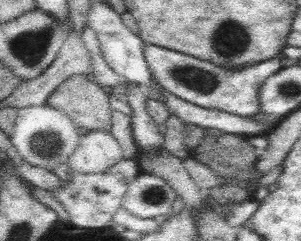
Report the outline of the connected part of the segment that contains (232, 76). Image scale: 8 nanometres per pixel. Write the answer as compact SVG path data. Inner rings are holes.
M142 43L142 49L148 68L163 89L195 105L244 117L255 116L261 112L261 99L259 99L261 86L283 68L281 58L269 58L241 70L227 70L212 62L151 43Z

